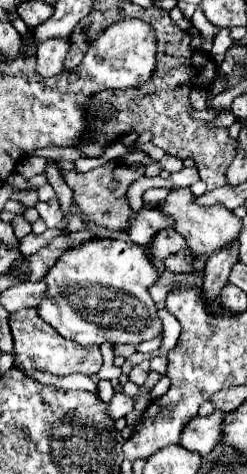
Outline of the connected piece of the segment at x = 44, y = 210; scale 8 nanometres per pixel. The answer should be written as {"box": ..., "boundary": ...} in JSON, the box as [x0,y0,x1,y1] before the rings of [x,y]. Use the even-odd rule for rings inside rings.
{"box":[36,197,64,229],"boundary":[[[54,197],[52,201],[48,201],[48,203],[38,203],[36,209],[38,209],[40,219],[46,223],[48,229],[58,227],[58,225],[62,223],[62,219],[64,219],[64,215],[62,215],[62,211],[60,211],[60,205],[58,205],[58,199],[56,199],[56,197]]]}

